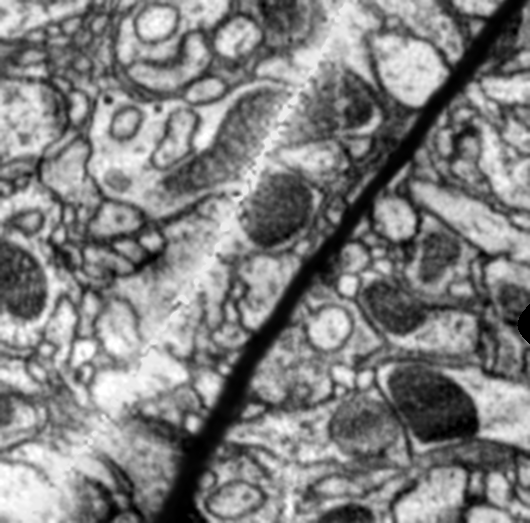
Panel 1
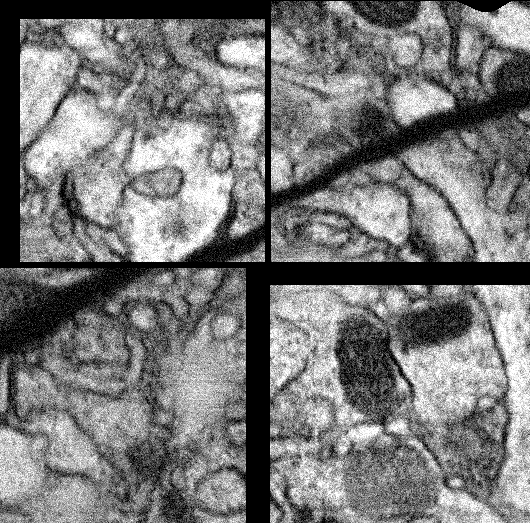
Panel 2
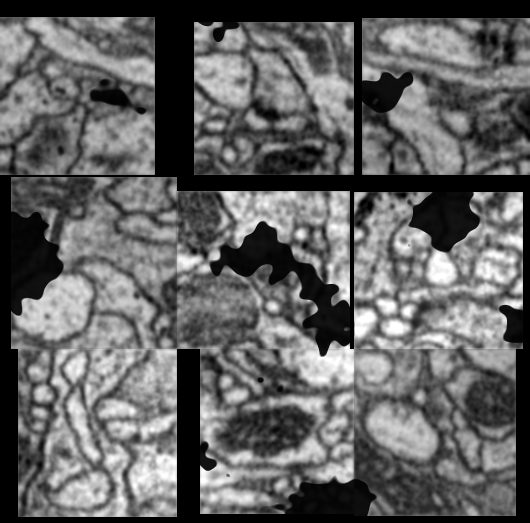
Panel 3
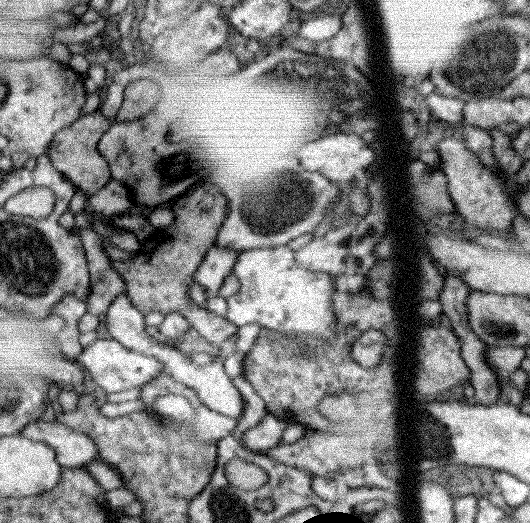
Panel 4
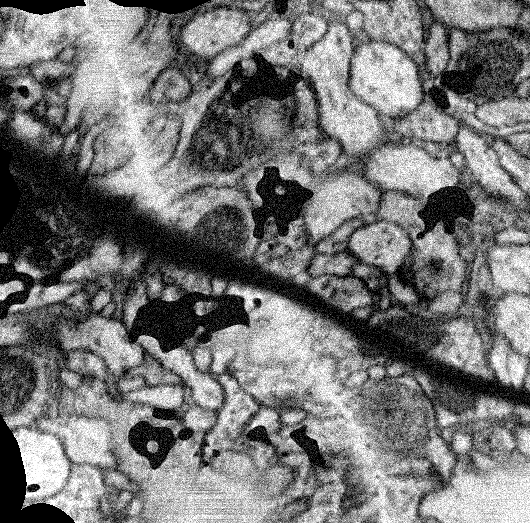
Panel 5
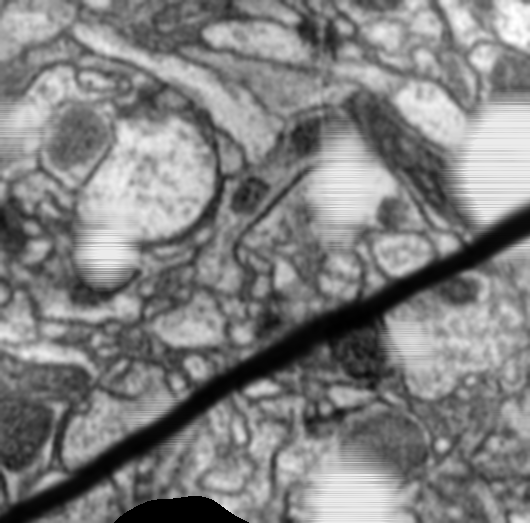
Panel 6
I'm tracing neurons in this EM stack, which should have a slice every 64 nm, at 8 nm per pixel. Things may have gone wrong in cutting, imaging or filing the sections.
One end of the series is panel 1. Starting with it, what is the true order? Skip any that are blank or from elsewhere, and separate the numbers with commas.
1, 4, 5, 2, 3, 6

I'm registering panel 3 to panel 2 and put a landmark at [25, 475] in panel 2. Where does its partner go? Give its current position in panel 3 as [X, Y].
[61, 312]

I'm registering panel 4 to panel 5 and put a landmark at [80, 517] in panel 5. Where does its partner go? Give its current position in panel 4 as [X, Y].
[84, 519]

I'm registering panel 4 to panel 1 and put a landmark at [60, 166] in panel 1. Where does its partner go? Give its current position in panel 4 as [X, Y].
[71, 147]

